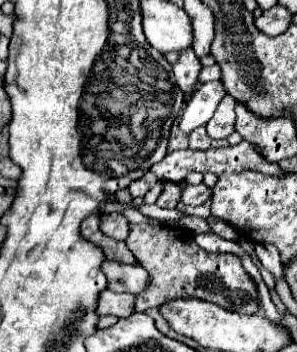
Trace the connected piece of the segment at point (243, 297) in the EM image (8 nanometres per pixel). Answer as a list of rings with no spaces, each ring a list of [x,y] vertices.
[[[131,224],[125,244],[135,256],[137,264],[149,272],[147,288],[135,294],[135,312],[157,308],[159,304],[177,296],[195,296],[239,314],[255,314],[259,308],[255,282],[243,270],[241,260],[233,254],[205,252],[195,244],[195,234],[191,230],[171,226]]]

